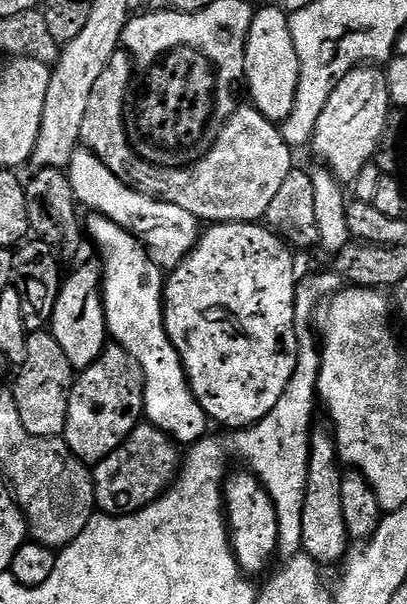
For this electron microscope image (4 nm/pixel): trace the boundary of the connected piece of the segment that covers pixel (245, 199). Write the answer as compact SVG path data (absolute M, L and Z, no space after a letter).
M117 51L101 71L93 91L89 91L89 107L81 122L80 142L98 155L111 168L113 175L130 189L137 189L147 197L173 203L181 211L189 211L201 223L250 221L259 223L266 218L269 203L289 179L293 168L292 146L285 143L280 126L265 119L254 107L232 112L223 124L223 130L204 157L181 169L164 169L151 165L129 150L125 110L129 105L129 92L133 85L133 62L126 52Z

